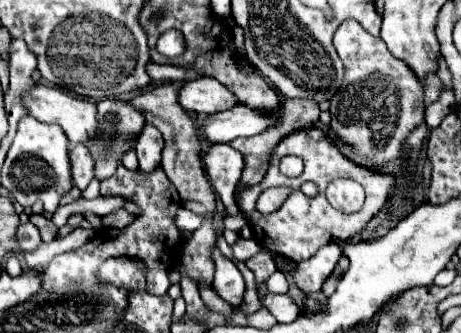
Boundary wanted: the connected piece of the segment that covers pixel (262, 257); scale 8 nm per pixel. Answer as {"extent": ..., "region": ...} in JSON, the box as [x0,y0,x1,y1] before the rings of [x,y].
{"extent":[247,250,277,286],"region":[[[261,250],[261,252],[255,254],[255,256],[251,256],[251,258],[247,260],[247,266],[249,266],[249,270],[255,274],[257,286],[263,284],[263,282],[277,270],[273,256],[271,256],[269,252],[265,252],[265,250]]]}

